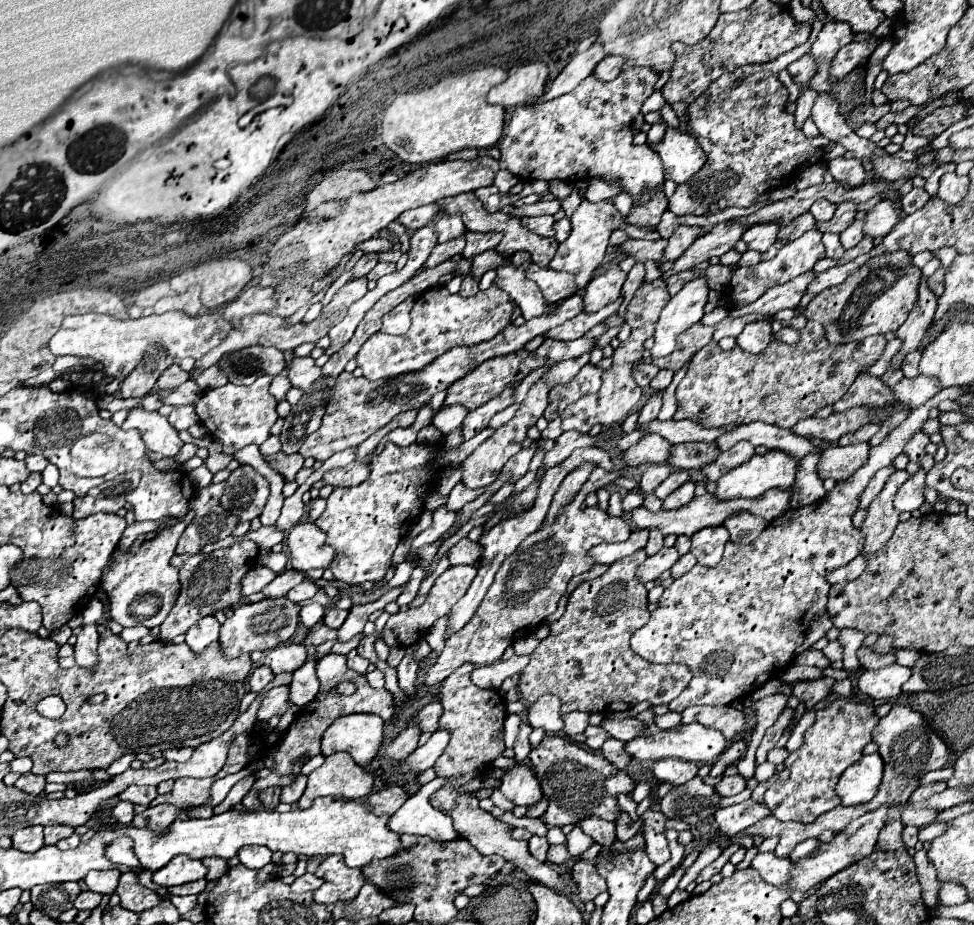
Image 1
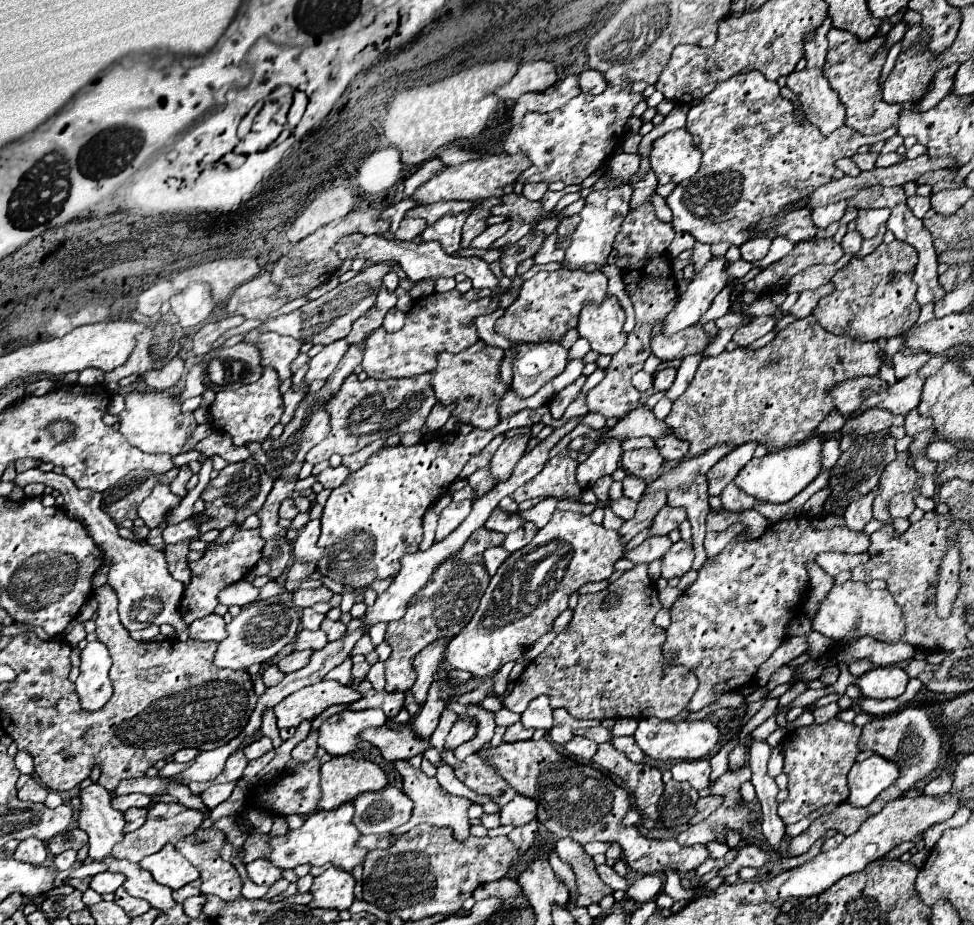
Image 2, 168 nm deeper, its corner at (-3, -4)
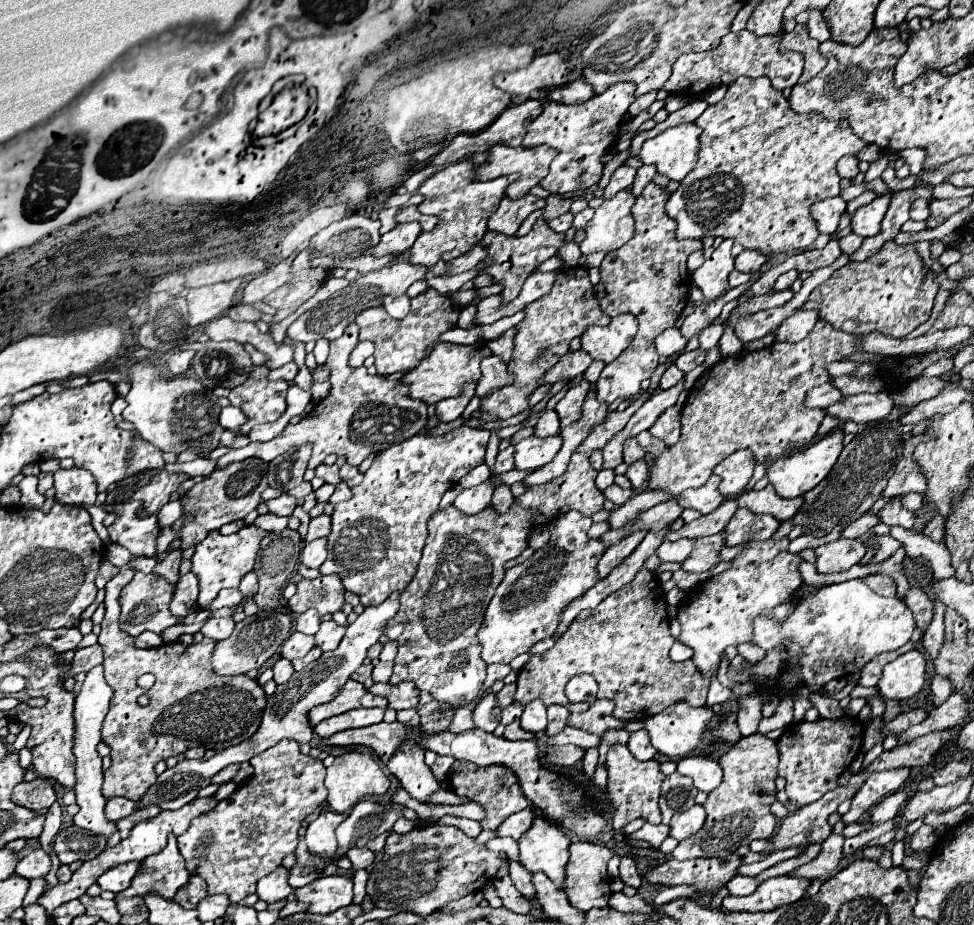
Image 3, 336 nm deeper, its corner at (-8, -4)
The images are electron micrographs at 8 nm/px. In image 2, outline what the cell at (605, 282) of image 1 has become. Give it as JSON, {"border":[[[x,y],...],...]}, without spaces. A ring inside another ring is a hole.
{"border":[[[617,297],[605,299],[601,305],[587,305],[579,315],[579,335],[591,343],[591,349],[599,355],[615,355],[627,339],[623,331],[625,311]]]}

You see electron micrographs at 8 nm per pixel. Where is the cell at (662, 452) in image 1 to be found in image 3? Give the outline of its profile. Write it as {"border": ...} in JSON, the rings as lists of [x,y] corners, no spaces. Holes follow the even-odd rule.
{"border":[[[628,439],[626,441],[626,445],[624,445],[624,461],[628,465],[632,465],[632,463],[636,463],[640,459],[646,459],[646,455],[648,455],[646,449],[642,449],[636,439]]]}

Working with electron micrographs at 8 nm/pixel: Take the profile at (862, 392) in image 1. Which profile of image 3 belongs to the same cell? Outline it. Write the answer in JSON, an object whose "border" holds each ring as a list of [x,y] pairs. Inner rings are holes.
{"border":[[[826,383],[826,385],[820,385],[816,389],[810,389],[808,391],[808,397],[806,397],[806,405],[808,407],[820,407],[820,409],[828,409],[830,405],[836,405],[836,403],[842,403],[846,397],[840,389],[836,389],[832,383]]]}

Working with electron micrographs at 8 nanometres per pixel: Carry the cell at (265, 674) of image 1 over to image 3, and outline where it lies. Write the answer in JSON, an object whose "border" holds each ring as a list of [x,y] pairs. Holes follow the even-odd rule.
{"border":[[[280,659],[278,663],[274,663],[274,681],[280,685],[280,683],[286,683],[290,677],[292,677],[292,673],[294,673],[294,669],[292,669],[292,663],[288,661],[288,659]]]}

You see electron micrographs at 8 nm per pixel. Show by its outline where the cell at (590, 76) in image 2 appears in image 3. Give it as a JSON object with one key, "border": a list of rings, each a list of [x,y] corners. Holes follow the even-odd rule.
{"border":[[[578,79],[570,85],[564,85],[562,89],[552,89],[548,93],[550,101],[560,101],[560,103],[584,103],[590,97],[594,97],[594,87],[590,83],[586,83],[584,79]]]}

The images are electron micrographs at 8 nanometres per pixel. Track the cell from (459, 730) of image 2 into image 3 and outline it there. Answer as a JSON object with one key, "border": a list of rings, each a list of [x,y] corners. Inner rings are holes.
{"border":[[[488,693],[486,697],[482,697],[482,701],[478,703],[478,707],[474,709],[474,727],[476,729],[482,729],[482,731],[494,731],[500,723],[500,707],[496,705],[496,699],[494,699],[494,693]]]}

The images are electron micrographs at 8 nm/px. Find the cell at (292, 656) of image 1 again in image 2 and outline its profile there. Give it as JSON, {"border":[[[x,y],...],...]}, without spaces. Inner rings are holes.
{"border":[[[293,651],[291,655],[283,657],[277,665],[279,665],[279,669],[283,669],[283,673],[293,673],[293,671],[297,671],[309,663],[311,653],[313,651]]]}

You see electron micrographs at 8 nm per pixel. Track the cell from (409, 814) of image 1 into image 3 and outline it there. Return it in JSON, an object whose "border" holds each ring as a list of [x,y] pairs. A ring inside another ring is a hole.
{"border":[[[352,847],[346,855],[352,861],[354,869],[366,869],[376,857],[376,853],[372,849],[368,849],[368,847]]]}

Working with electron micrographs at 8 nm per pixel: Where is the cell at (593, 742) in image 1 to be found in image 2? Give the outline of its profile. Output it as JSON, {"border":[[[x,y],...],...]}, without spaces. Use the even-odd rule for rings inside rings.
{"border":[[[573,737],[571,741],[567,741],[565,749],[575,755],[575,757],[581,757],[581,759],[591,759],[597,751],[597,743],[595,741],[589,741],[585,737]]]}

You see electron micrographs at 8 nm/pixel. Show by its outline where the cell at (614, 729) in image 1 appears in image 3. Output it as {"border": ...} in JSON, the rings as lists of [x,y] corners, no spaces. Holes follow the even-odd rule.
{"border":[[[566,727],[564,733],[548,739],[548,745],[568,745],[568,743],[588,749],[588,747],[598,747],[600,745],[600,737],[592,735],[592,733],[586,733],[582,729],[576,729],[576,727]]]}

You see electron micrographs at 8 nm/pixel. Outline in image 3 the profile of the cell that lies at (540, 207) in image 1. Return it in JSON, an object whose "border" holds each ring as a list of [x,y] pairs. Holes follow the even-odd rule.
{"border":[[[476,243],[468,253],[464,253],[464,255],[460,255],[460,257],[456,257],[452,263],[450,263],[450,267],[448,267],[448,273],[452,273],[452,275],[456,275],[456,273],[464,273],[464,271],[468,271],[468,269],[472,269],[472,267],[476,267],[484,257],[486,257],[486,247],[482,245],[482,243]]]}

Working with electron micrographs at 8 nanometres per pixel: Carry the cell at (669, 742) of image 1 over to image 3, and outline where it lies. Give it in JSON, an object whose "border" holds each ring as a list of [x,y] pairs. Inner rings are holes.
{"border":[[[676,703],[670,709],[664,709],[662,713],[648,717],[644,723],[646,723],[646,731],[650,735],[650,743],[658,753],[662,753],[670,759],[682,759],[700,747],[712,717],[714,717],[714,713],[708,707],[690,707],[684,703]]]}

